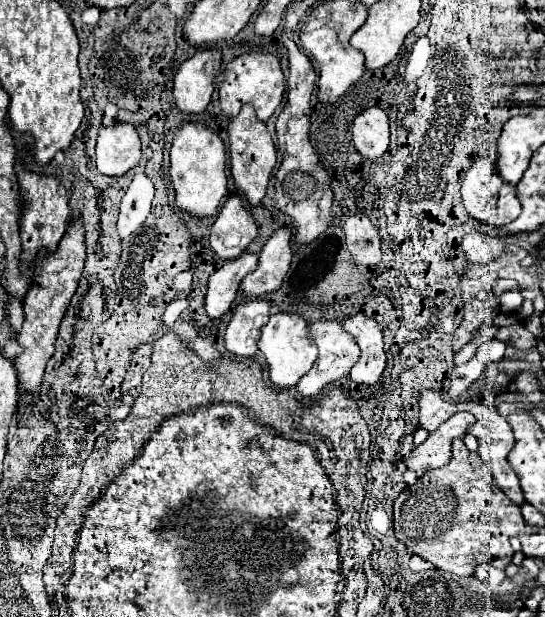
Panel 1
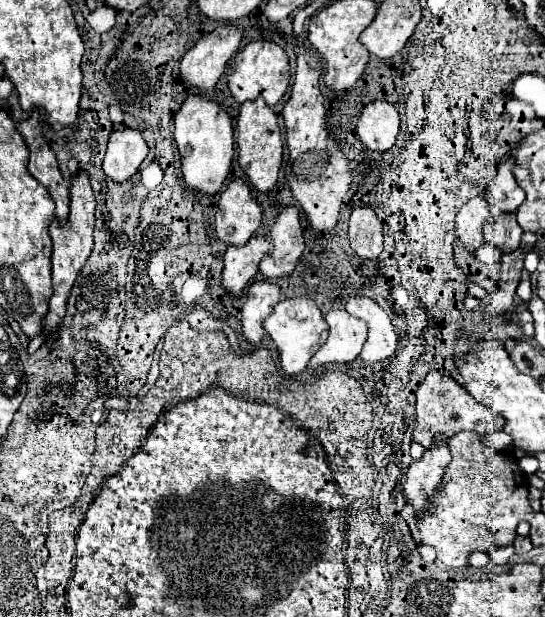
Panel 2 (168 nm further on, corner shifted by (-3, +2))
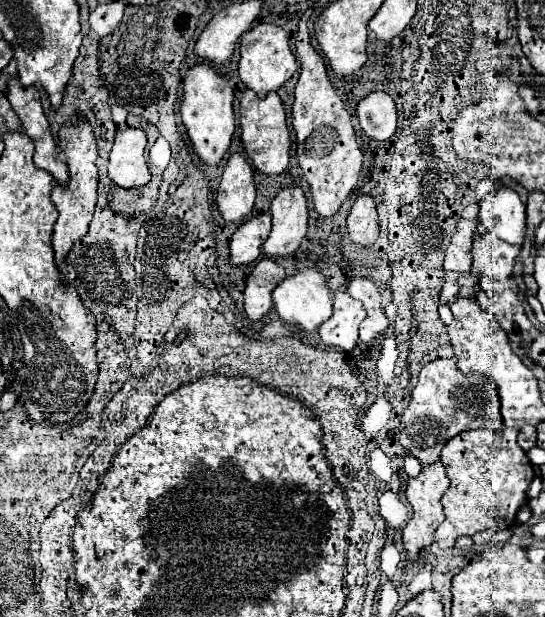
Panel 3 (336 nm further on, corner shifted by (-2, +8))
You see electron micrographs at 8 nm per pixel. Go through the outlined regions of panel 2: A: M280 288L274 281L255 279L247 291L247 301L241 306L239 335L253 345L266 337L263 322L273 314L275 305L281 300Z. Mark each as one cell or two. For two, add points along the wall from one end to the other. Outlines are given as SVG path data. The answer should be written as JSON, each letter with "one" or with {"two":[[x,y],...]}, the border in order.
{"A":"one"}

